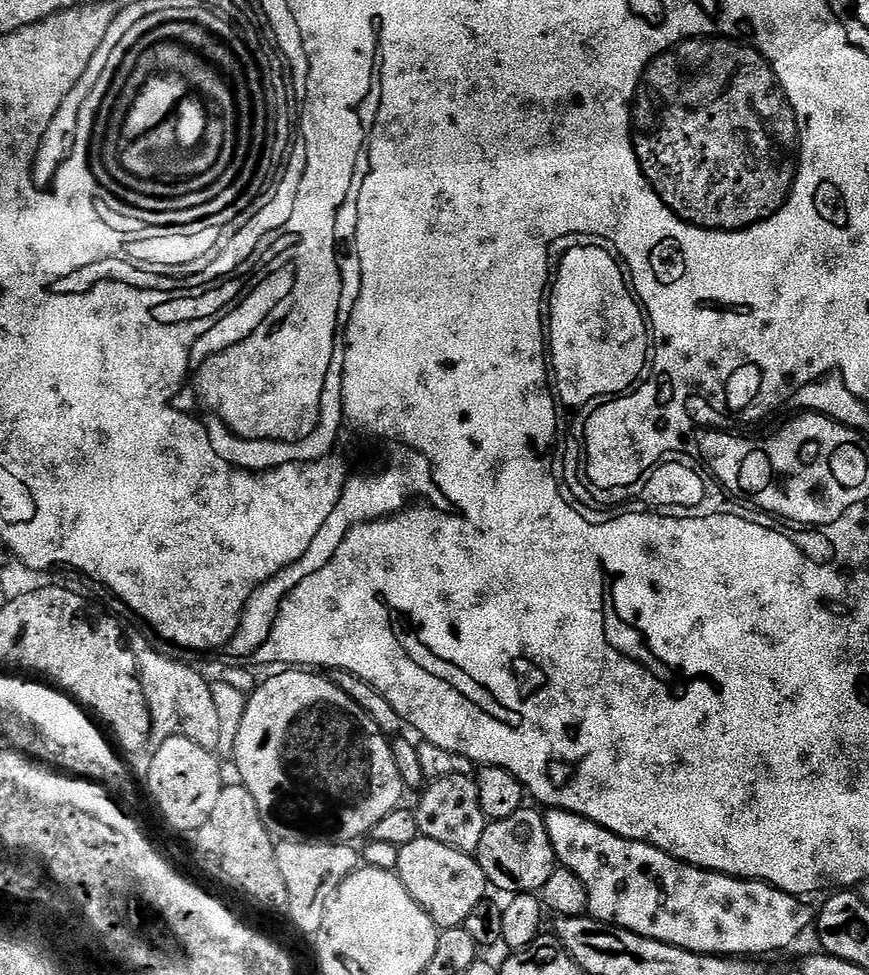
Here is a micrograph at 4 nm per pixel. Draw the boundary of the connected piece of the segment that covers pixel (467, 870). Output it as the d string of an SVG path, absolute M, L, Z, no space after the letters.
M421 835L417 836L414 842L402 846L399 850L394 871L400 877L402 886L406 886L410 898L414 898L414 902L418 902L422 910L426 910L426 914L436 924L437 929L463 926L466 918L470 918L470 910L474 910L474 906L478 906L478 902L482 902L489 895L488 879L480 863L476 861L475 855L459 852L450 846L442 846L442 842L434 842Z

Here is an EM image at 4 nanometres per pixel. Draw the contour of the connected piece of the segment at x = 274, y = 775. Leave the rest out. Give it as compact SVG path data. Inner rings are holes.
M280 670L277 672L280 673L270 677L265 684L258 685L248 696L246 714L242 714L242 726L238 726L238 738L234 742L234 750L231 755L231 759L236 760L236 772L240 775L237 776L239 783L243 784L246 790L250 790L265 826L277 841L347 844L356 842L359 836L367 837L372 828L378 826L378 822L382 818L386 818L386 814L390 814L390 810L401 807L403 800L400 799L406 795L402 778L398 778L398 766L394 766L394 754L389 737L372 721L370 714L366 714L366 710L362 710L362 706L358 706L358 702L354 702L349 696L342 694L342 690L338 690L338 686L334 686L327 675L317 674L312 670Z

